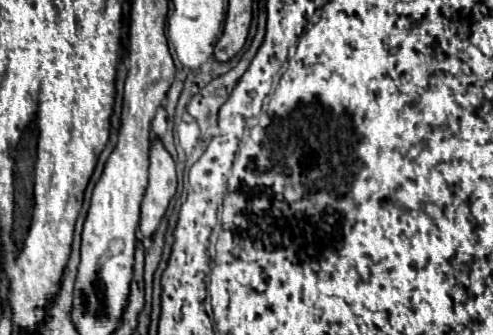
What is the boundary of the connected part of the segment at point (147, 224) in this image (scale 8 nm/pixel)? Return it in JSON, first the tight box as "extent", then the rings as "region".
{"extent":[139,133,177,237],"region":[[[151,133],[149,183],[145,197],[141,201],[141,223],[139,223],[139,231],[145,237],[151,237],[155,233],[175,191],[177,191],[175,161],[169,155],[169,151],[163,147],[161,139],[155,133]]]}

